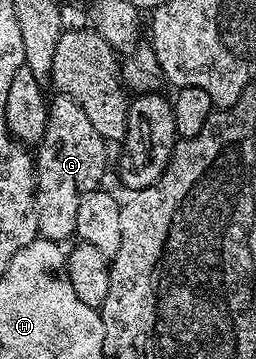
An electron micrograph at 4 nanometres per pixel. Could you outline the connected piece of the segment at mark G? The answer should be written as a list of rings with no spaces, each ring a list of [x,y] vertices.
[[[55,95],[50,98],[47,107],[47,126],[42,144],[38,146],[34,154],[35,162],[35,210],[37,211],[37,223],[39,224],[40,234],[46,240],[66,242],[67,236],[72,236],[77,227],[77,207],[81,207],[81,199],[84,193],[91,193],[100,188],[103,172],[107,169],[107,149],[108,142],[89,123],[89,115],[71,97]]]

